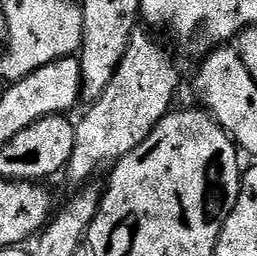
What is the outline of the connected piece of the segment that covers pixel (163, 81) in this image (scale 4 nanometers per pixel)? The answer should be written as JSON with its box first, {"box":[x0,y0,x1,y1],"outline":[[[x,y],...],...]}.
{"box":[66,30,180,185],"outline":[[[143,30],[133,31],[126,53],[114,77],[110,77],[110,85],[106,85],[102,94],[89,106],[92,108],[76,123],[74,153],[66,168],[66,175],[76,185],[87,184],[95,171],[115,164],[116,160],[142,145],[158,121],[173,110],[172,98],[180,87],[180,71],[175,61],[147,35],[149,32]]]}

